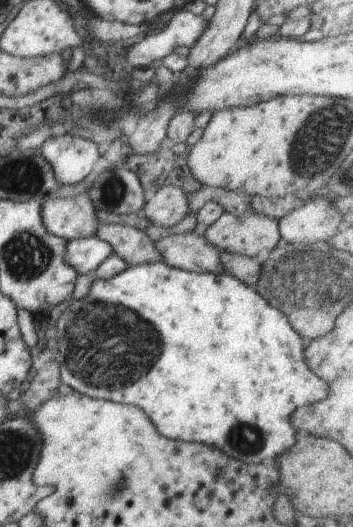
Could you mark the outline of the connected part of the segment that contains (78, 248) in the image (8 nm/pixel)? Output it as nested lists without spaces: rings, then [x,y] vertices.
[[[97,236],[66,243],[66,263],[78,274],[94,273],[110,255],[114,255],[112,246]]]

